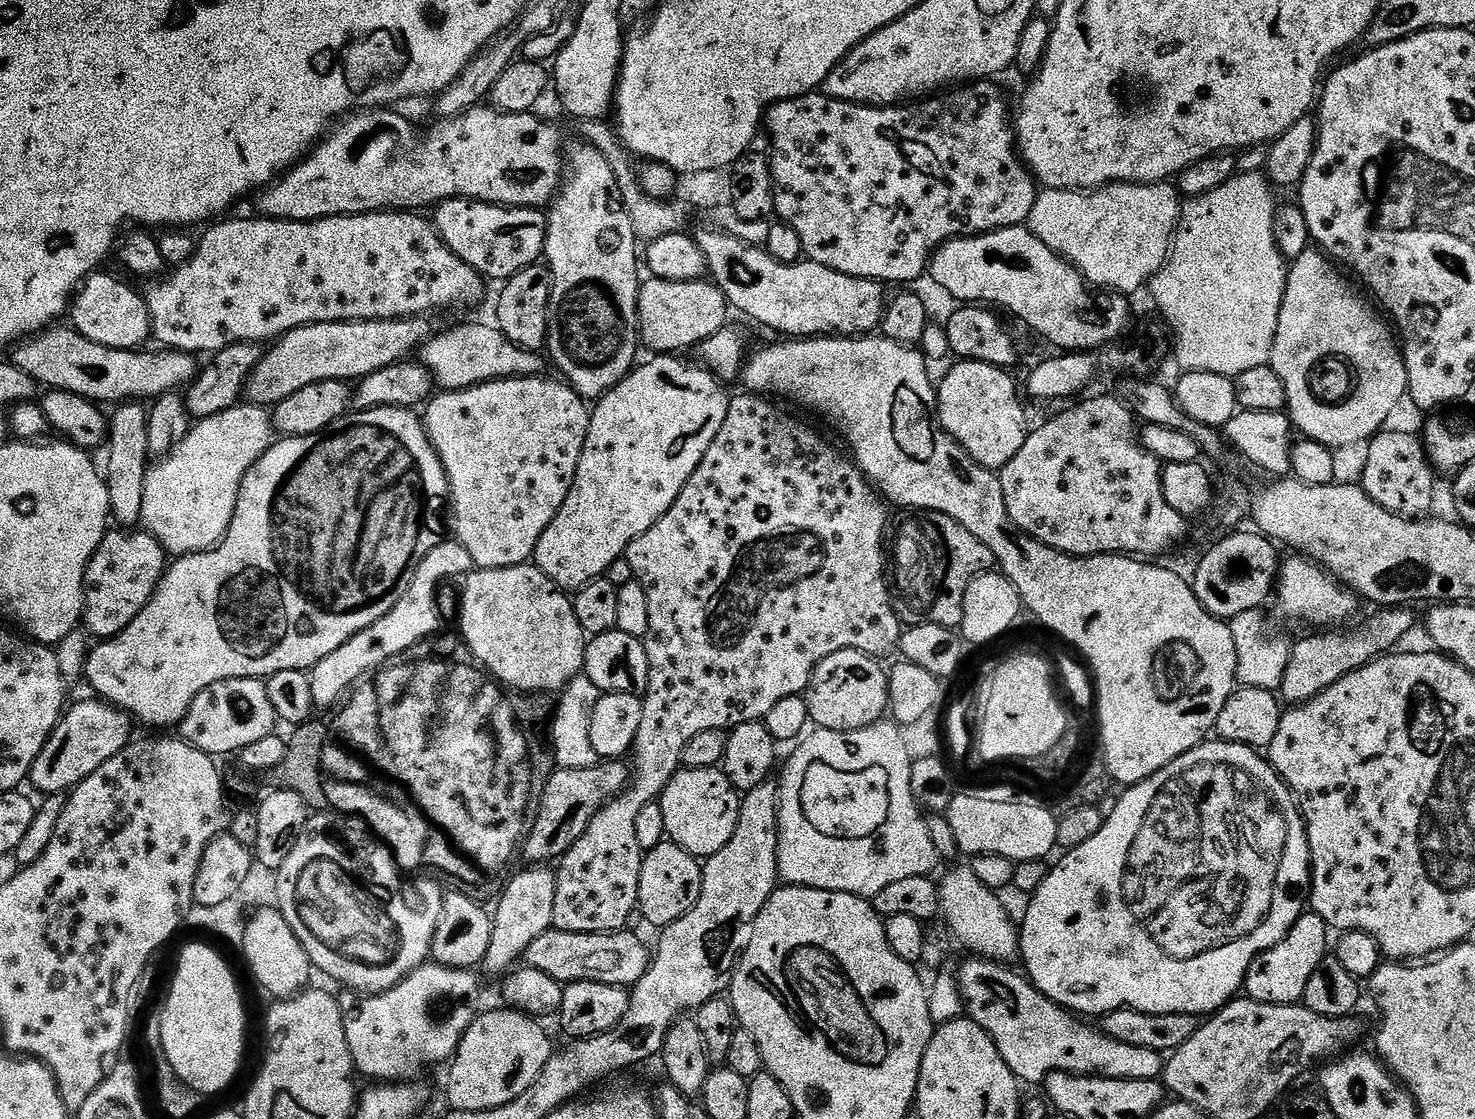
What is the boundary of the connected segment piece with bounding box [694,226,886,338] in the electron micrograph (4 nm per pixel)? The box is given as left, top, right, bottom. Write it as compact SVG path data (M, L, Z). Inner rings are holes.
M711 226L705 229L705 232L695 233L694 239L706 258L711 279L720 287L722 294L735 311L737 308L742 315L757 320L762 327L773 328L774 331L780 332L776 334L784 338L815 338L833 334L855 338L875 333L881 327L886 299L884 300L883 294L876 289L879 288L877 281L847 276L809 259L795 264L779 264L763 247L745 244L738 237L717 231Z

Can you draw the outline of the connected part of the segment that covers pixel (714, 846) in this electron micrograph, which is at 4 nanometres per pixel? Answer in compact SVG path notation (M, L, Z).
M681 767L658 797L662 818L666 818L667 839L697 858L718 854L718 850L730 842L738 826L741 799L741 793L737 792L730 778L719 767Z

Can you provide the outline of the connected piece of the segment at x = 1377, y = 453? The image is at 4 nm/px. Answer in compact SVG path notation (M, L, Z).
M1388 431L1377 432L1367 445L1362 487L1370 498L1374 498L1374 502L1378 502L1378 506L1386 510L1409 518L1427 517L1436 500L1437 476L1432 461L1428 459L1428 449L1417 433L1415 436L1412 432Z

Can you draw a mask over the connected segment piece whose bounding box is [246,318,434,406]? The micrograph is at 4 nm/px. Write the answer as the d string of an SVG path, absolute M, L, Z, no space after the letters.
M424 318L406 320L339 320L329 324L304 324L285 336L279 337L271 345L272 348L263 353L252 377L248 380L246 396L253 404L275 406L290 398L290 394L298 394L298 390L306 390L306 386L314 386L327 380L359 382L365 376L374 374L391 364L407 361L408 356L417 351L433 335L434 328Z

